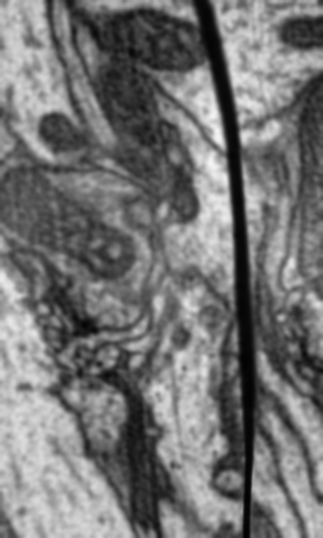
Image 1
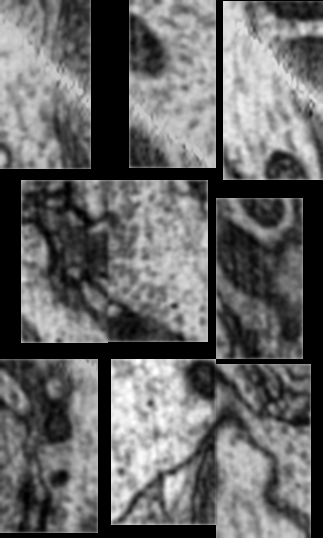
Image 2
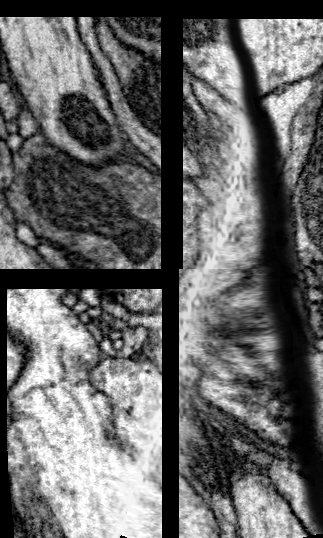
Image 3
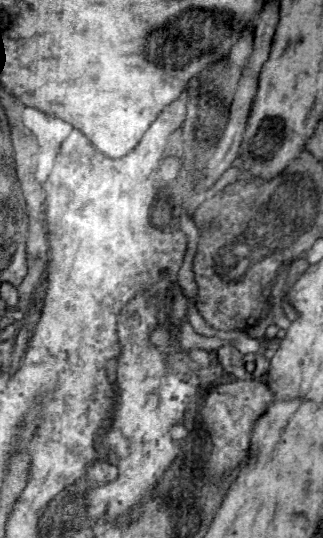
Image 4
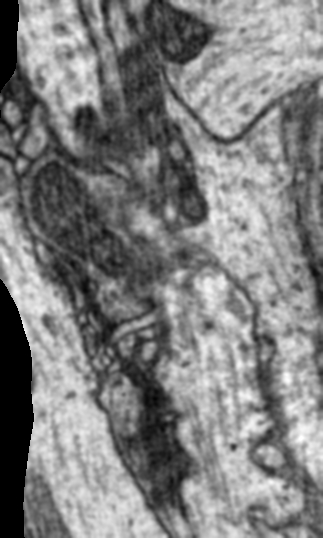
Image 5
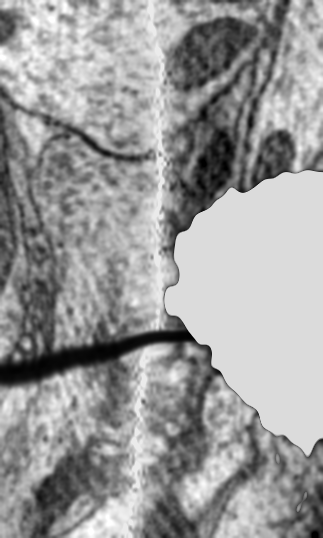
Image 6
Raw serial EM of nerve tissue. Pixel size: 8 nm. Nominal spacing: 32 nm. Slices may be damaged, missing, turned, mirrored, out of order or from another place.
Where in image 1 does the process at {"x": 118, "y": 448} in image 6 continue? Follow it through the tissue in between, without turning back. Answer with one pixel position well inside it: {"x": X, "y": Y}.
{"x": 229, "y": 480}

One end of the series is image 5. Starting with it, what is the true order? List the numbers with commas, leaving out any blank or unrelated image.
5, 1, 4, 3, 6, 2

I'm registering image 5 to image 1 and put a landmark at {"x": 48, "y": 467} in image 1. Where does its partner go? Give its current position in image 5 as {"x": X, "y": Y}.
{"x": 88, "y": 463}

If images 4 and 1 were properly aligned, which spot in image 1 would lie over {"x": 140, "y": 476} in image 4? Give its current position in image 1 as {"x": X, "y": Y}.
{"x": 190, "y": 483}

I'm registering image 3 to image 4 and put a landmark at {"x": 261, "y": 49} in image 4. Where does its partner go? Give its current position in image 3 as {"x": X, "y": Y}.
{"x": 85, "y": 29}

